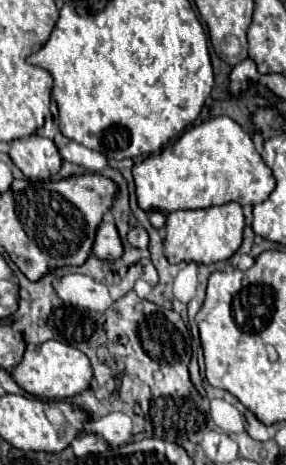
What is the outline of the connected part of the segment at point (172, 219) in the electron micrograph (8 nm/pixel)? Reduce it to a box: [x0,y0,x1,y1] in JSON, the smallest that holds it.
[164,203,244,265]

